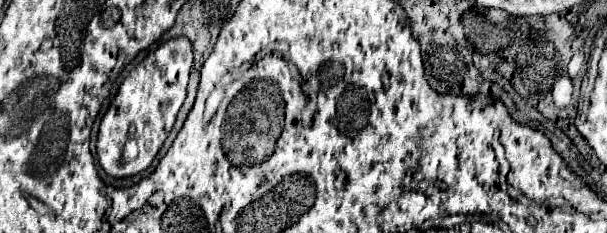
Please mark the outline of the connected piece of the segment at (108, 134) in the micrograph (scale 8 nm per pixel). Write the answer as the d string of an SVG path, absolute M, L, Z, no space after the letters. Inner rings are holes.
M187 38L163 42L155 52L149 52L141 64L123 80L109 110L101 118L97 156L101 168L113 178L135 176L147 170L171 132L177 112L185 100L185 90L193 64L193 48ZM135 140L139 152L135 158L125 158L125 144Z

